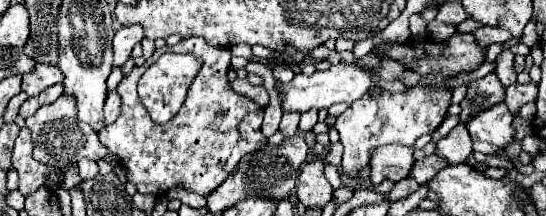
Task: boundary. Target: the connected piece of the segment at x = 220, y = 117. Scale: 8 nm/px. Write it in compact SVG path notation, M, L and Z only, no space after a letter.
M188 37L174 47L156 49L154 57L164 51L192 53L202 61L200 71L188 87L182 109L164 125L150 119L136 93L136 85L152 61L148 59L142 67L134 67L132 73L124 75L120 81L116 91L122 97L122 113L112 125L106 125L98 137L108 151L120 159L126 169L126 179L138 187L138 193L164 195L168 189L180 185L192 193L208 197L246 153L266 147L268 139L260 131L264 109L230 89L226 71L232 55L228 47L212 47L202 37Z

